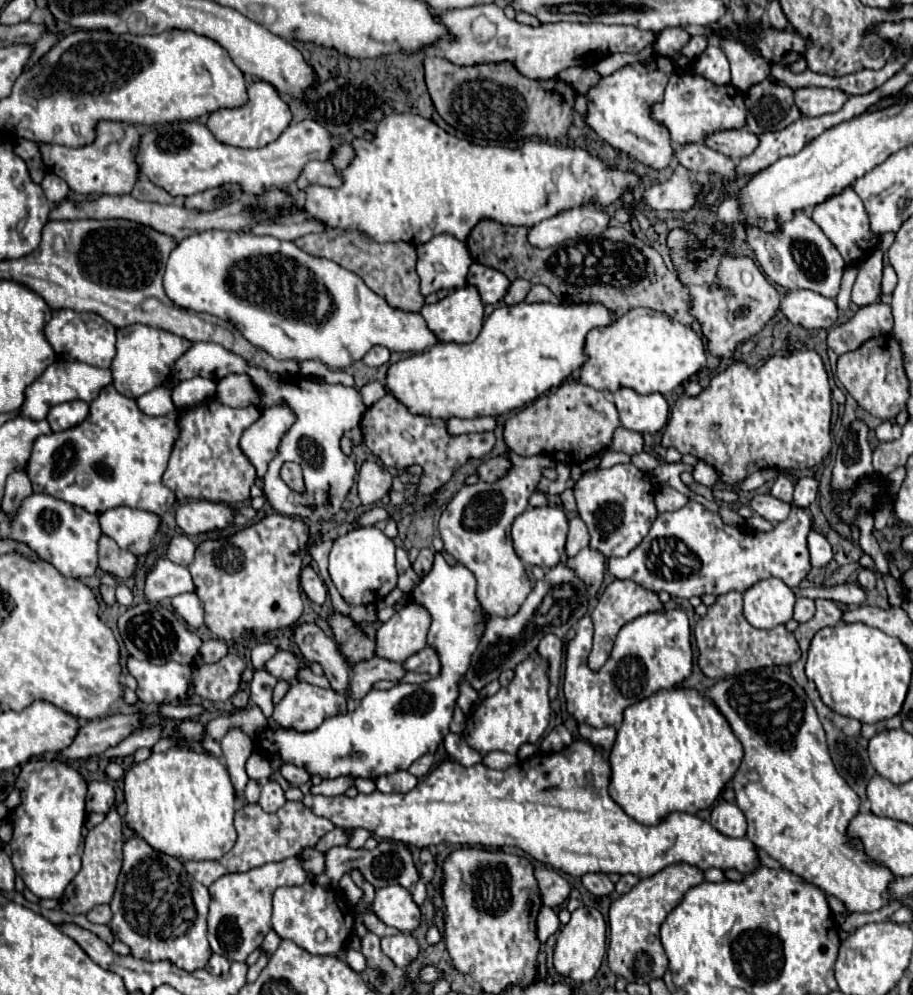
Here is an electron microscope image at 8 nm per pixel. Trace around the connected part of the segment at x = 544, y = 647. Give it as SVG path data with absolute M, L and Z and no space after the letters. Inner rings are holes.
M553 633L545 635L537 647L537 651L541 653L541 657L549 659L551 669L549 669L549 677L551 677L551 689L549 689L549 697L557 699L557 683L559 683L559 667L561 667L561 657L563 657L563 645L561 639Z

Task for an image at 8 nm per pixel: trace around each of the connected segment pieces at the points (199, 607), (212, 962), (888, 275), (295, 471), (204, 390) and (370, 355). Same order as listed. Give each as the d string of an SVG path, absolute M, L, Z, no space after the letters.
M183 593L171 599L173 609L189 623L189 627L197 629L205 623L205 609L201 599L195 593Z
M211 955L211 959L209 959L209 963L207 963L205 969L209 973L213 973L213 975L219 975L221 971L229 969L229 961L225 957L221 957L221 955Z
M885 269L885 271L883 271L883 293L885 293L885 295L893 293L895 285L897 285L897 275L895 275L895 271L893 271L893 269Z
M285 463L281 469L281 477L285 479L287 485L291 485L295 491L303 491L303 477L301 477L301 467L297 463Z
M193 377L189 381L181 381L175 389L173 389L173 403L177 405L177 409L189 409L193 405L199 405L201 401L205 401L205 397L213 397L215 395L215 383L203 377Z
M379 345L377 347L371 347L367 351L367 355L363 357L363 363L369 365L369 367L381 367L381 365L389 363L389 349L379 347Z

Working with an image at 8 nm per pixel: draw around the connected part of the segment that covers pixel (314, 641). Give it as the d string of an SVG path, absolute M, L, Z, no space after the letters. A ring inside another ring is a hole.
M305 623L295 629L295 643L301 649L301 655L307 663L319 663L325 671L325 677L331 683L331 689L343 693L349 685L347 663L341 657L337 643L327 637L317 625Z

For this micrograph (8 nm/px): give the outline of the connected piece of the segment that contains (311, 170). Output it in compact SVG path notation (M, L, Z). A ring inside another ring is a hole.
M309 161L301 175L297 177L297 187L303 189L305 185L317 183L317 185L341 185L341 181L337 181L337 177L333 177L335 167L329 161Z

